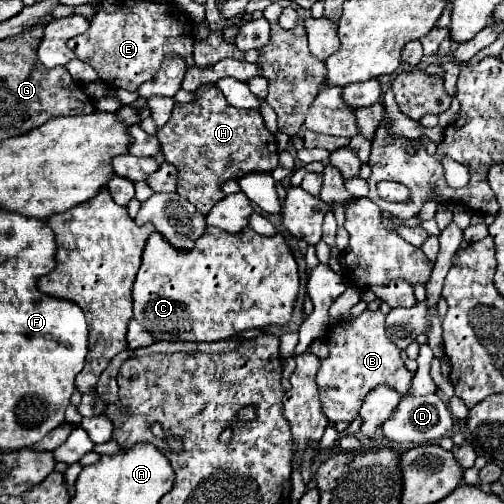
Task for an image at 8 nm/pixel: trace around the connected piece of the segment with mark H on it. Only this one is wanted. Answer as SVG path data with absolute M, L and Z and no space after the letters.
M212 84L200 86L196 90L196 96L198 100L190 104L176 104L170 120L158 130L156 136L160 140L160 150L164 154L164 160L178 168L176 192L186 200L190 200L198 208L198 212L206 216L210 208L224 198L224 192L220 190L224 182L238 180L252 172L272 172L278 166L278 146L276 146L276 136L266 130L260 110L238 110L230 106L224 94Z

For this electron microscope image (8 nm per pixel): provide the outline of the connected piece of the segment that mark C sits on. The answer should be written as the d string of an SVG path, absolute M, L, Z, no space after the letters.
M208 228L192 252L180 252L154 232L132 294L134 318L156 340L218 342L252 328L286 326L298 294L298 266L280 234L266 238L252 228L240 234Z

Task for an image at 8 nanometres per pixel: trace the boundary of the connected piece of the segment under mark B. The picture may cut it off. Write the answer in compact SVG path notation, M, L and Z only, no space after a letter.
M364 310L358 318L352 318L352 320L340 320L340 322L334 322L326 328L326 344L328 344L328 358L322 360L320 364L320 370L316 374L316 384L318 384L318 392L320 392L320 400L322 400L322 412L326 414L328 420L332 422L352 422L356 416L358 416L358 408L362 406L362 400L364 396L378 384L386 384L390 388L394 388L396 392L400 394L406 394L410 390L410 384L412 384L412 378L414 378L414 372L410 372L402 358L400 358L400 348L396 348L388 336L386 336L386 330L384 330L384 314L380 310L376 312L370 312L370 310Z

